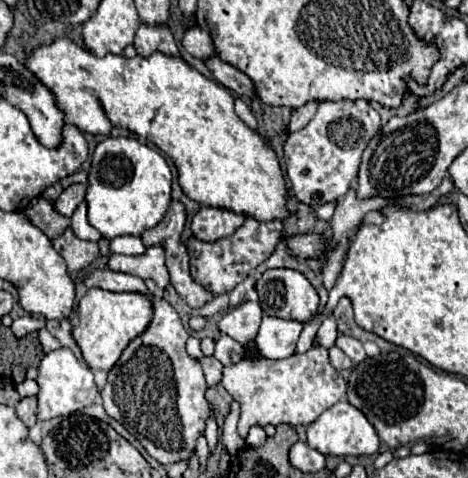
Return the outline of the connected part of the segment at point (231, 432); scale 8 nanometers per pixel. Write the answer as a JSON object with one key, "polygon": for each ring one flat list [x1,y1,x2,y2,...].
{"polygon":[[231,404,231,412,229,416,225,418,225,426,223,426,223,432,221,432,221,438,223,438,223,446,227,448,229,456,235,456,237,452,245,450,245,442,241,440,241,436,237,434,237,420,239,420,239,404]]}

